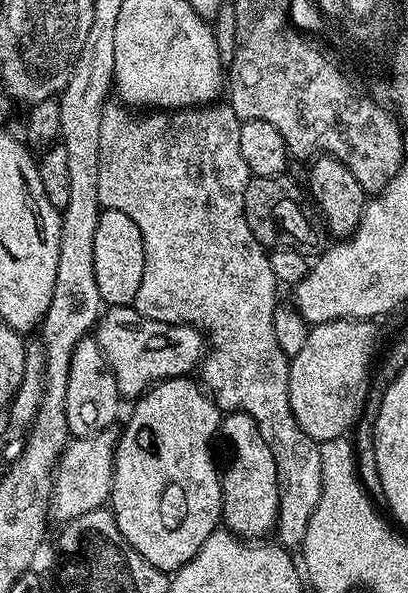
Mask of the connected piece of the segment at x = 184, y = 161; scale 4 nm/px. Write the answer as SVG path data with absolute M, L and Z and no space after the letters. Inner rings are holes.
M109 102L101 114L101 158L99 159L99 177L97 178L97 194L103 208L121 210L121 214L129 214L137 230L141 230L141 238L145 246L145 274L141 274L141 287L137 290L134 308L145 318L153 318L157 322L170 324L189 324L205 334L209 351L201 361L201 383L212 400L219 405L224 413L244 412L253 418L261 438L273 453L273 462L277 462L277 482L279 483L279 513L273 529L278 543L288 550L300 547L305 538L305 530L309 518L319 501L321 490L321 450L320 441L309 438L301 426L297 426L297 418L293 418L293 410L289 406L289 370L291 361L277 346L277 334L273 334L273 314L277 307L275 288L277 281L273 274L273 266L269 266L269 252L260 244L259 239L249 230L249 222L245 218L245 186L249 179L247 163L241 158L241 122L237 114L227 102L212 102L194 108L178 110L132 110L127 106Z

